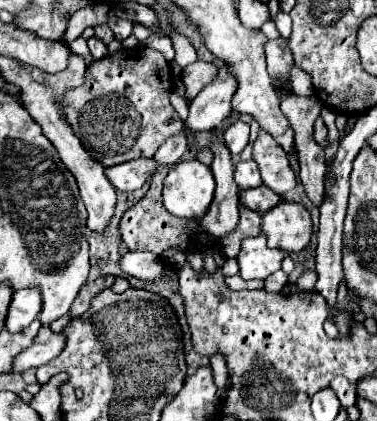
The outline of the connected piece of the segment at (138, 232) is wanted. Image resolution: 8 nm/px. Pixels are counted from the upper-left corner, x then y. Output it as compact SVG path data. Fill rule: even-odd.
M159 166L159 172L155 172L155 176L151 178L151 188L143 196L143 200L139 200L133 208L129 208L123 214L119 230L121 230L123 244L129 250L145 250L145 252L161 254L165 248L169 248L169 244L187 244L187 242L191 242L195 238L195 232L199 230L197 222L195 224L187 224L187 220L175 218L163 206L161 188L163 188L163 180L169 174L169 170L171 170L171 166Z

